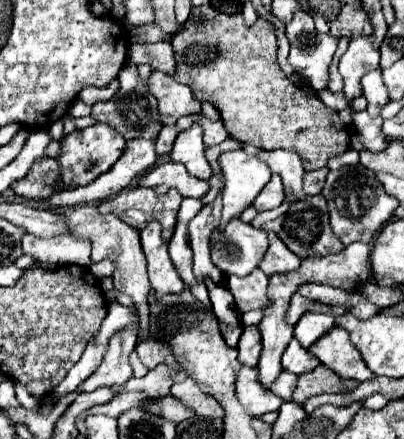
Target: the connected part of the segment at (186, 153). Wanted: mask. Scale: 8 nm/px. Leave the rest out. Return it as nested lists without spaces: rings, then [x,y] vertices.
[[[194,122],[188,130],[180,132],[174,148],[170,152],[170,158],[174,162],[182,162],[186,166],[186,170],[202,180],[208,180],[212,174],[212,168],[208,164],[208,160],[204,158],[204,142],[202,142],[202,126],[198,126],[198,122]]]

